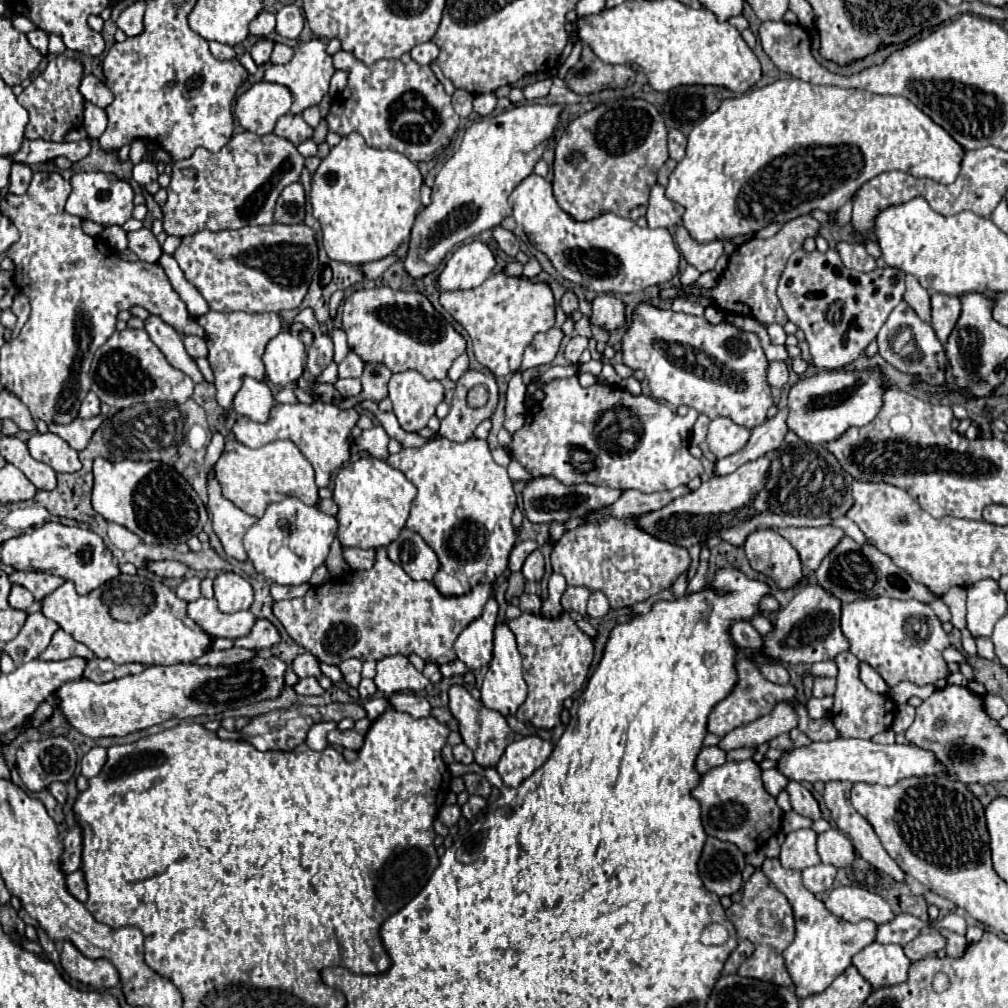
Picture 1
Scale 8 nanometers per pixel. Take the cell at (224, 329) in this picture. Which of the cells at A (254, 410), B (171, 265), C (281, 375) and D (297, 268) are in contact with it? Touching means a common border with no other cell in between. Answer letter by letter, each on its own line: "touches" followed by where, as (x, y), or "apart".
A: touches (240, 386)
B: touches (201, 314)
C: touches (264, 351)
D: touches (244, 311)

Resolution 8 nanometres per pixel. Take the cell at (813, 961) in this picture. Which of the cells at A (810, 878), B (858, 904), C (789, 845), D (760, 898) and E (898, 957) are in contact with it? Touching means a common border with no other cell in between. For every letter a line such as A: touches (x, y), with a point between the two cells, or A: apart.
A: touches (806, 887)
B: touches (845, 919)
C: touches (786, 867)
D: touches (793, 919)
E: touches (861, 949)

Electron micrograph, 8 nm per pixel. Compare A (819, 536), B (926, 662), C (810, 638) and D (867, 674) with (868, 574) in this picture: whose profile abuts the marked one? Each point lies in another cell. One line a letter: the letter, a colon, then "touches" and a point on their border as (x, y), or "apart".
A: touches (828, 553)
B: touches (887, 597)
C: touches (827, 591)
D: apart

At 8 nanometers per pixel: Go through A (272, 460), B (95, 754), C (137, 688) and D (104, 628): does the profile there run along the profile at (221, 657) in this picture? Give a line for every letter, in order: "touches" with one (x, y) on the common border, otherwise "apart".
A: apart
B: apart
C: touches (224, 665)
D: touches (200, 655)

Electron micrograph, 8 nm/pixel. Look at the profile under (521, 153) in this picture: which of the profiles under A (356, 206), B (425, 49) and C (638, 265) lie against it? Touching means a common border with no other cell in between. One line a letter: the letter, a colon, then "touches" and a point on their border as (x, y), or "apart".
A: touches (413, 224)
B: apart
C: touches (513, 190)

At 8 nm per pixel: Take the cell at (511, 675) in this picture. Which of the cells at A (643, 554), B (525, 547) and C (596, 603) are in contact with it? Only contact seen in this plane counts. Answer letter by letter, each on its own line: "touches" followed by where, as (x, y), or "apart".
A: apart
B: apart
C: apart

